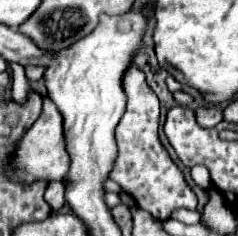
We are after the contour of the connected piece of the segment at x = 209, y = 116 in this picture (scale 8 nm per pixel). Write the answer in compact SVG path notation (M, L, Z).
M210 104L210 106L202 106L196 110L196 120L200 126L204 128L212 128L222 120L222 106L218 104Z

